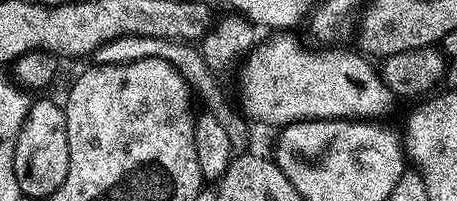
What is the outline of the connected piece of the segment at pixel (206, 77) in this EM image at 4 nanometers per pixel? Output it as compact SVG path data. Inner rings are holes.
M123 36L113 43L104 44L93 54L94 61L99 64L125 64L129 61L137 61L147 57L161 58L178 70L188 87L196 94L196 97L204 100L206 111L213 113L221 126L224 127L234 155L242 155L248 151L250 147L248 119L237 108L235 110L227 92L228 82L223 78L217 78L218 73L208 66L202 51L196 45L169 39Z

